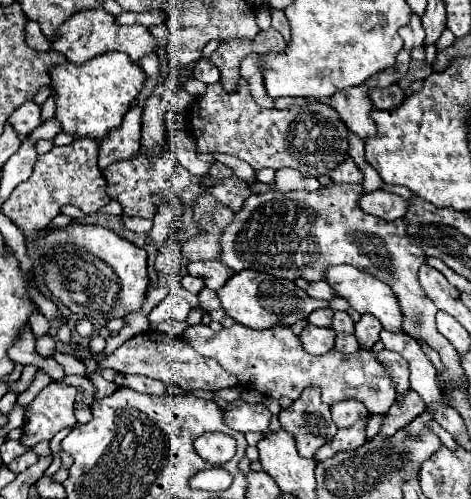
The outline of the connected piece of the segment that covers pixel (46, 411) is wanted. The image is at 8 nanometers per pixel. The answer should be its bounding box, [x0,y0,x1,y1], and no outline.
[19,382,77,448]

